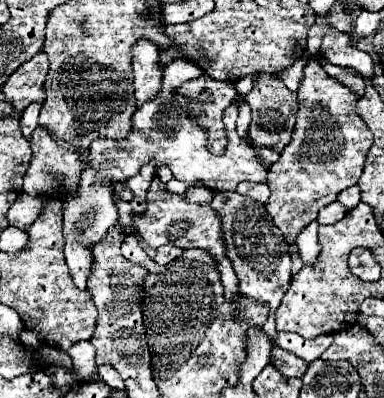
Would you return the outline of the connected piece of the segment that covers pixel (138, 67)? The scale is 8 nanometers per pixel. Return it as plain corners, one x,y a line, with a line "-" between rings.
139,38
131,46
131,68
137,104
153,98
161,88
163,70
157,66
157,52
157,46
147,38

